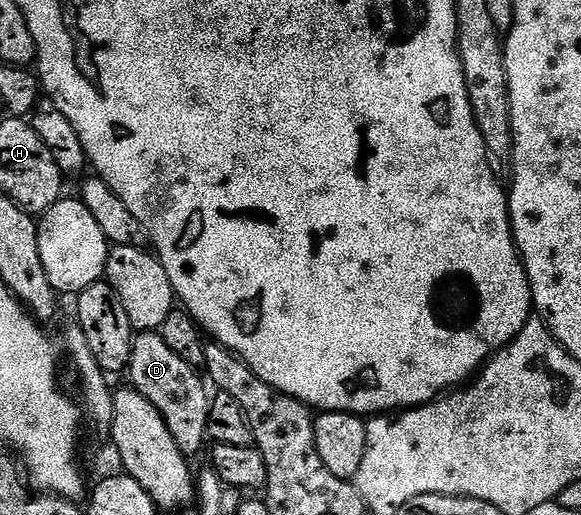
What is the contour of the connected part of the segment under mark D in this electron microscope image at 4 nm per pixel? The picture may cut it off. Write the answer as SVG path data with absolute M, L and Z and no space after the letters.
M145 331L136 334L131 344L130 375L130 386L139 391L141 397L157 409L157 413L161 413L161 421L165 421L165 429L169 429L173 441L177 441L177 449L181 449L183 455L194 457L203 443L208 442L207 422L212 401L212 396L207 395L208 384L201 378L200 372L191 367L189 361L181 361L181 357L165 345L158 333Z

